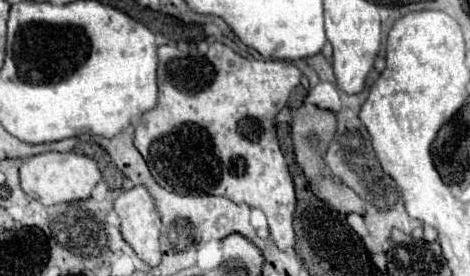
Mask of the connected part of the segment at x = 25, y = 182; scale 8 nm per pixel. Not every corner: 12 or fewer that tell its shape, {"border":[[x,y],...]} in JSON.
{"border":[[45,152],[19,170],[45,206],[87,200],[101,170],[85,154]]}

